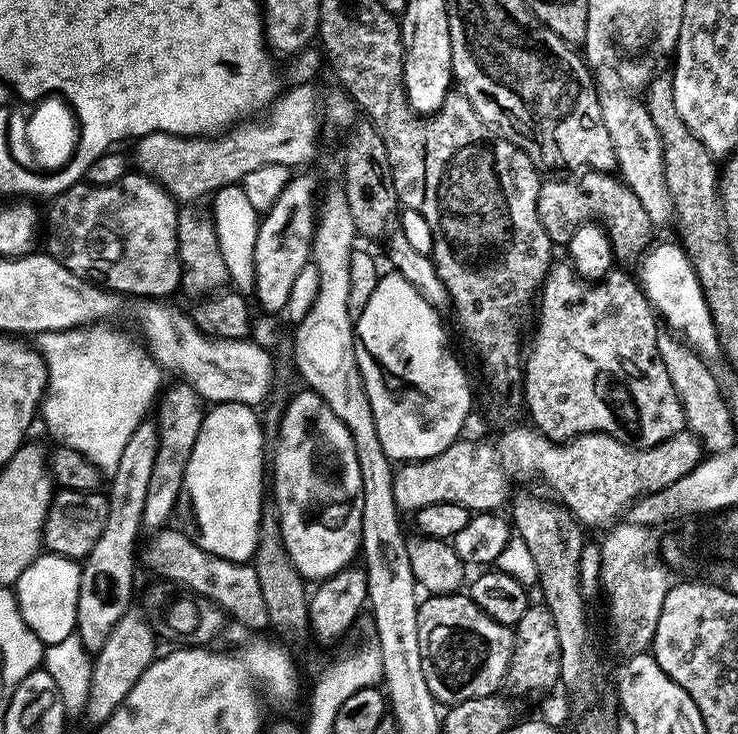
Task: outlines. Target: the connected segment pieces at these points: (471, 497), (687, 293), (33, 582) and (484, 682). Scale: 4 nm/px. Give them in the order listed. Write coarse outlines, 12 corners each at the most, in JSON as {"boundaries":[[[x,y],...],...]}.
{"boundaries":[[[535,427],[401,463],[397,509],[509,503],[540,475],[585,529],[702,459],[687,430],[649,448]],[[681,245],[638,262],[641,291],[693,351],[718,356],[705,294]],[[49,552],[16,580],[46,646],[75,633],[81,565]],[[466,594],[419,601],[422,674],[441,705],[497,695],[513,629]]]}

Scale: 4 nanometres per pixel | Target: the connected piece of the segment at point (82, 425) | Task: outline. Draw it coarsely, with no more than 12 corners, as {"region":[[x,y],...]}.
{"region":[[97,322],[39,333],[42,420],[111,474],[162,369]]}

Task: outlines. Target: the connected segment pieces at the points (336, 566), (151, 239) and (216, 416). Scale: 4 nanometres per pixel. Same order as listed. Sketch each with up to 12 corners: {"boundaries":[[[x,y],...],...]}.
{"boundaries":[[[316,392],[287,401],[270,496],[308,582],[360,552],[362,470]],[[127,174],[46,212],[47,255],[128,296],[180,288],[178,204]],[[212,404],[184,492],[196,544],[255,557],[266,500],[262,420]]]}

